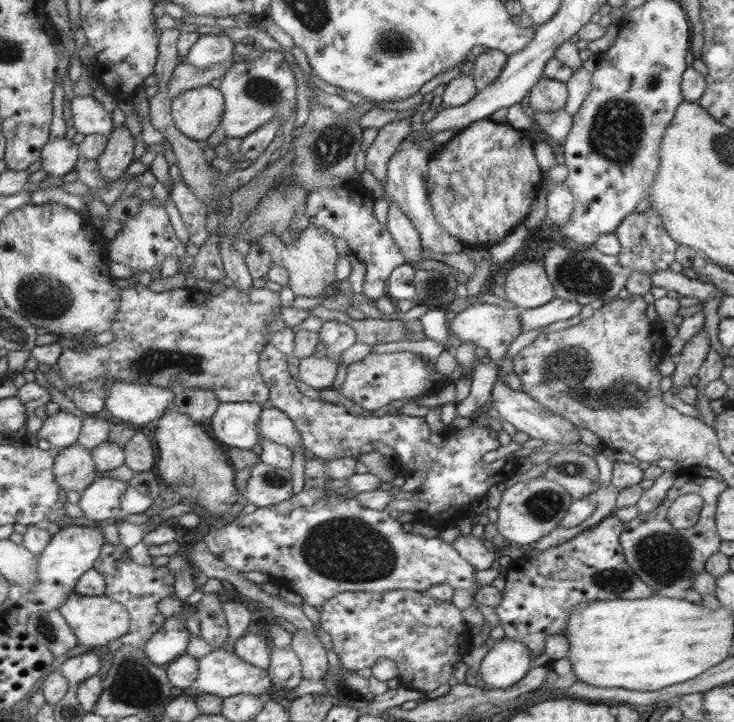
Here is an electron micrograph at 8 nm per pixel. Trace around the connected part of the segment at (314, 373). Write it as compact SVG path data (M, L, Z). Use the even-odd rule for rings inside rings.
M314 355L302 358L299 361L299 381L310 388L325 389L332 386L338 367L338 361L323 356L316 358Z

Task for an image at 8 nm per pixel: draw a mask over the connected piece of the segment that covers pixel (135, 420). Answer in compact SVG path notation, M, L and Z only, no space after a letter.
M116 381L103 400L103 408L121 423L145 426L161 418L174 396L171 389Z

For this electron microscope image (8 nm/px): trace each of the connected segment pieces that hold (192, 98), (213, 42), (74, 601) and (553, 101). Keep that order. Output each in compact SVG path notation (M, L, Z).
M199 86L177 94L170 101L170 113L177 130L191 140L205 142L220 126L223 104L218 88Z
M224 33L223 36L213 34L199 35L197 41L185 55L184 62L195 68L209 68L231 57L232 41Z
M71 590L71 594L65 598L65 602L57 608L57 611L63 615L79 644L96 649L97 646L106 646L107 642L123 636L129 626L129 617L123 605L112 601L104 594L101 596L83 596L83 594L77 594L75 590Z
M542 76L535 82L535 86L531 86L525 98L526 107L532 112L561 110L565 106L567 96L565 82Z

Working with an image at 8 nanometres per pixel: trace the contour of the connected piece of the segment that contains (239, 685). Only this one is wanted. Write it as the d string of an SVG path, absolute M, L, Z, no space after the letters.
M217 647L197 659L197 677L193 681L193 686L199 692L227 698L228 696L235 696L235 694L252 694L259 697L267 693L273 684L266 670L243 662L239 656L235 656L234 652Z

